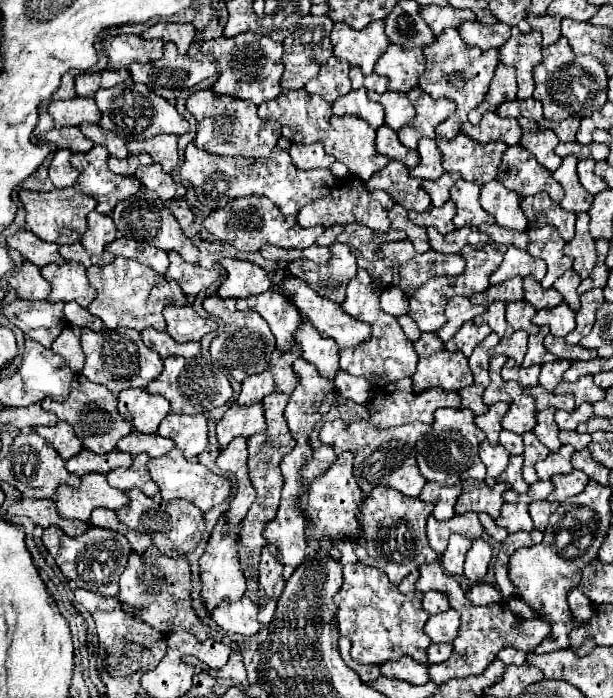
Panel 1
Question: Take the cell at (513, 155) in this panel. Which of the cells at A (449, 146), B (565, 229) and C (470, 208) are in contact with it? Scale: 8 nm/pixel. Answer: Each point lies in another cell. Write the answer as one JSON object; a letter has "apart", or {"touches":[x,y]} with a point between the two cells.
{"A":{"touches":[499,163]},"B":{"touches":[545,193]},"C":"apart"}

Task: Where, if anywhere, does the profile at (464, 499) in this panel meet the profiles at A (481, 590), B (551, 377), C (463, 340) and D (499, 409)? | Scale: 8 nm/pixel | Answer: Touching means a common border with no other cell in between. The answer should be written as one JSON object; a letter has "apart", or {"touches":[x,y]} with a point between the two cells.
{"A":"apart","B":"apart","C":"apart","D":"apart"}

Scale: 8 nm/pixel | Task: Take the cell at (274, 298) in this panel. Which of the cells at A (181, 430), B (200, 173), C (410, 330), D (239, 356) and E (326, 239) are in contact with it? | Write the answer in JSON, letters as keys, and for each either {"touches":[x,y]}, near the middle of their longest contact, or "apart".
{"A":"apart","B":"apart","C":"apart","D":{"touches":[261,317]},"E":"apart"}

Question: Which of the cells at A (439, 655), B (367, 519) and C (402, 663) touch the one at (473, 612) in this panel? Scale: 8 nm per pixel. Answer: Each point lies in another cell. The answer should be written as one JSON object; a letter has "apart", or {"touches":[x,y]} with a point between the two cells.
{"A":{"touches":[446,659]},"B":{"touches":[428,563]},"C":{"touches":[427,672]}}

